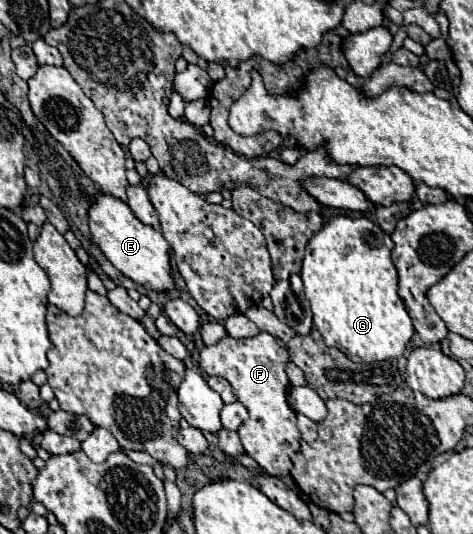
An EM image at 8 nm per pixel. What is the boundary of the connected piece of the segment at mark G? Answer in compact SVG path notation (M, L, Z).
M343 214L327 220L323 228L309 240L309 254L305 250L301 278L305 284L305 296L311 302L313 324L325 338L327 346L335 346L343 354L359 358L363 362L393 360L403 356L415 330L405 304L397 294L397 270L391 260L393 246L395 244L391 236L385 234L369 218L349 218Z

